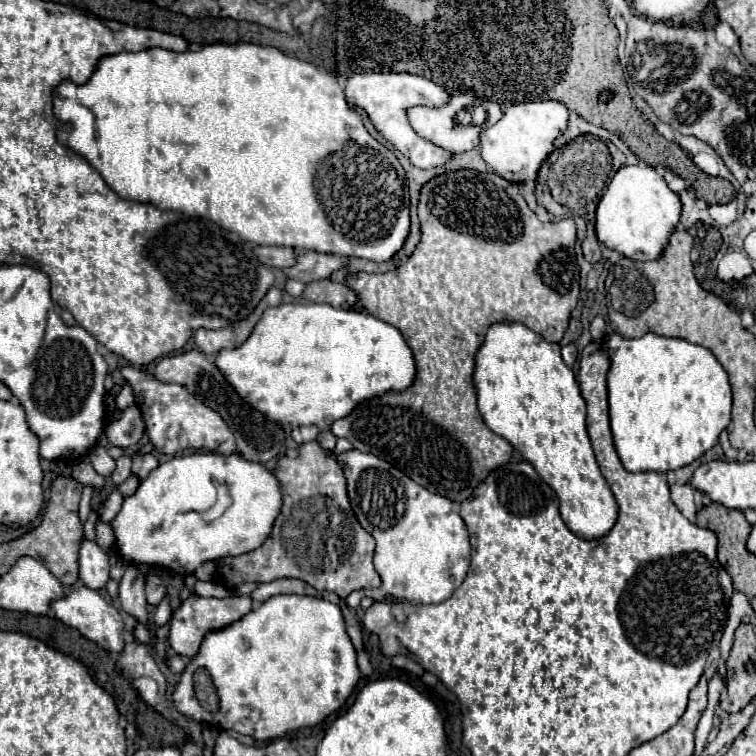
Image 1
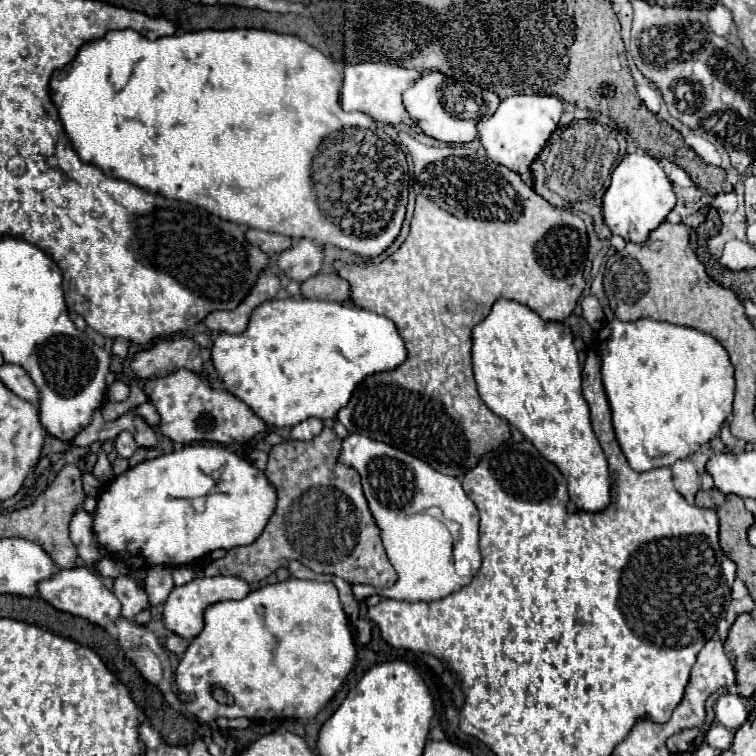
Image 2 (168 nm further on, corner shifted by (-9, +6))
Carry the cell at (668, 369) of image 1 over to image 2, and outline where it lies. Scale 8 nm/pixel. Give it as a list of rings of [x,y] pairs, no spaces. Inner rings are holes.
[[[614,319],[602,327],[598,343],[602,355],[602,381],[612,409],[616,439],[634,471],[670,467],[674,461],[696,453],[700,445],[710,443],[718,435],[722,423],[732,413],[736,385],[730,357],[712,335],[654,319],[632,323]]]

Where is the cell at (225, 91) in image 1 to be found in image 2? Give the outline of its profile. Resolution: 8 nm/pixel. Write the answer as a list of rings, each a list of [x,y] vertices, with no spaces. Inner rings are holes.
[[[122,29],[110,31],[102,39],[86,43],[68,67],[52,75],[50,91],[64,131],[68,133],[76,153],[80,153],[80,159],[92,161],[92,165],[104,169],[106,175],[128,181],[144,191],[160,193],[168,199],[188,201],[192,205],[204,207],[224,221],[280,233],[290,239],[312,239],[316,245],[334,245],[360,257],[378,257],[400,235],[406,217],[408,161],[404,151],[372,121],[372,117],[360,111],[346,113],[340,107],[340,85],[342,71],[336,67],[336,63],[294,35],[278,35],[256,29],[228,29],[182,33],[148,41],[132,29]]]

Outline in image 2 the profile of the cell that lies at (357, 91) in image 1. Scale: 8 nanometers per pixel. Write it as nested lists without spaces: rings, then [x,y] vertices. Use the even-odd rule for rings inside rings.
[[[358,63],[344,67],[344,83],[340,89],[340,105],[344,111],[360,111],[370,115],[374,121],[384,125],[406,125],[412,133],[422,133],[422,129],[408,117],[402,103],[402,93],[412,87],[422,77],[416,69],[404,69],[384,63]]]

